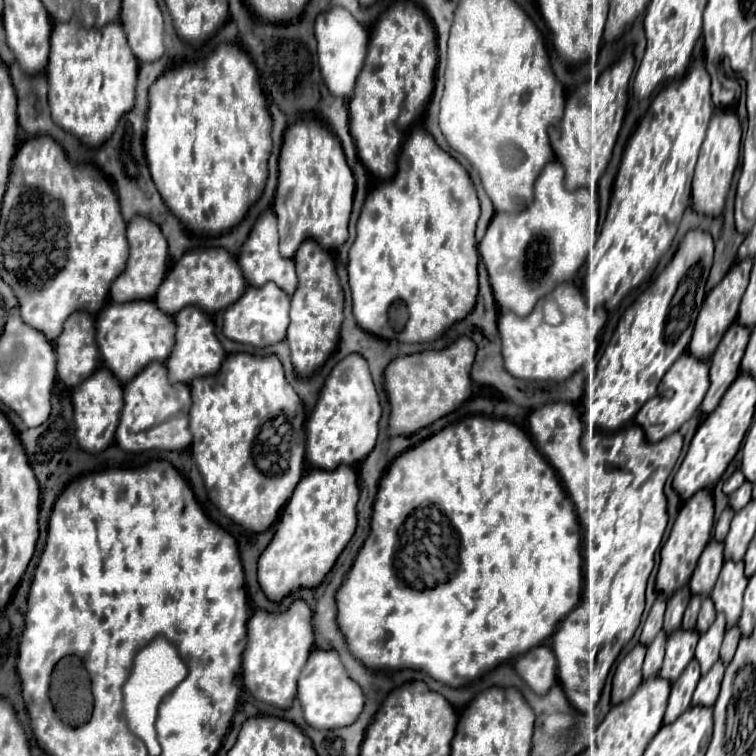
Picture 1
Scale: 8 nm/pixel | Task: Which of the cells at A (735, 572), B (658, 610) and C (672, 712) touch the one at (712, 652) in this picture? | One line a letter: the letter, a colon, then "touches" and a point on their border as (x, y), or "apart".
A: touches (724, 617)
B: apart
C: touches (699, 665)

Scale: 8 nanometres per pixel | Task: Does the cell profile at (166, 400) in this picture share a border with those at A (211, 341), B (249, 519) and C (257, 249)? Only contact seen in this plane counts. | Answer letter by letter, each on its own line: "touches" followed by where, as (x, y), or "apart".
A: touches (173, 381)
B: touches (189, 416)
C: apart

